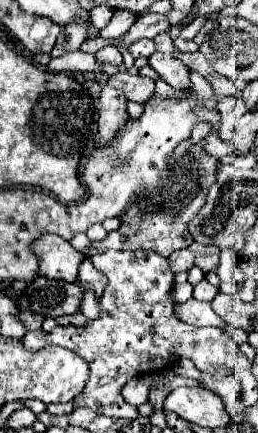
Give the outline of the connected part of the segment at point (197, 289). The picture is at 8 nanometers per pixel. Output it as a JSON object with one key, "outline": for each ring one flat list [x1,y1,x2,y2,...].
{"outline":[[206,278,194,286,194,298,196,298,196,300,206,300,206,302,210,302,216,294,218,294,218,288,212,286]]}

